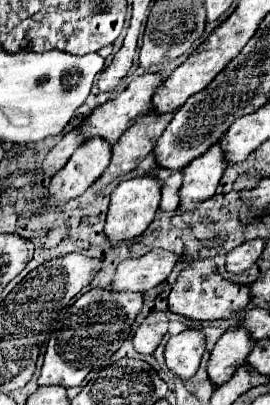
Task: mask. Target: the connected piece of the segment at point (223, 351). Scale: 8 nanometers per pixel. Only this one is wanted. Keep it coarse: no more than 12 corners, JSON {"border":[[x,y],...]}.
{"border":[[222,334],[208,360],[208,378],[222,386],[246,362],[252,336]]}

